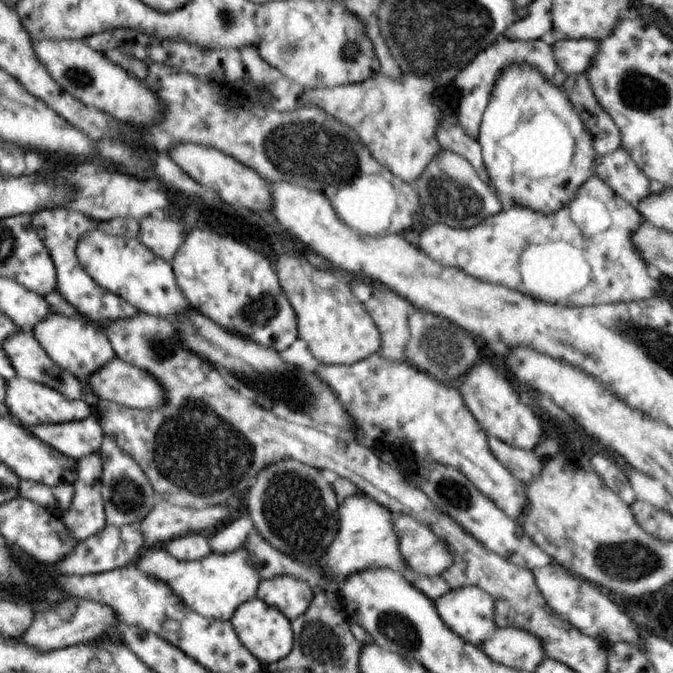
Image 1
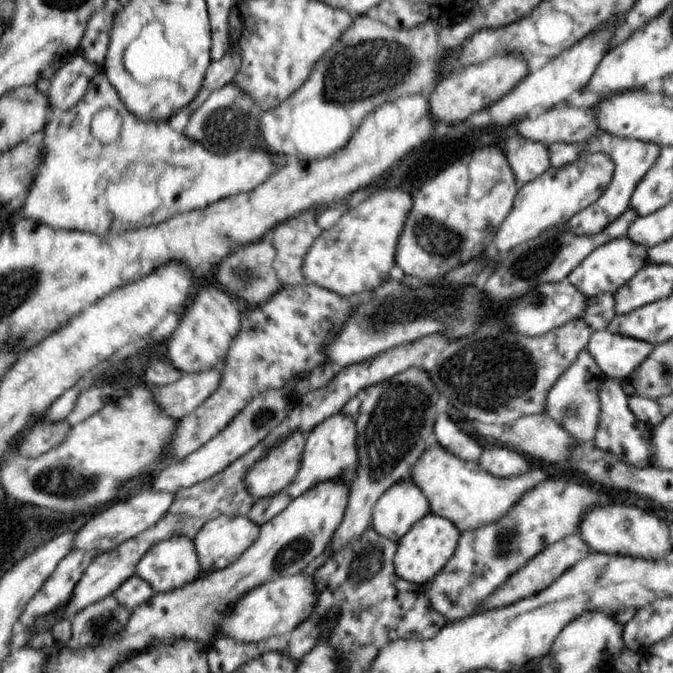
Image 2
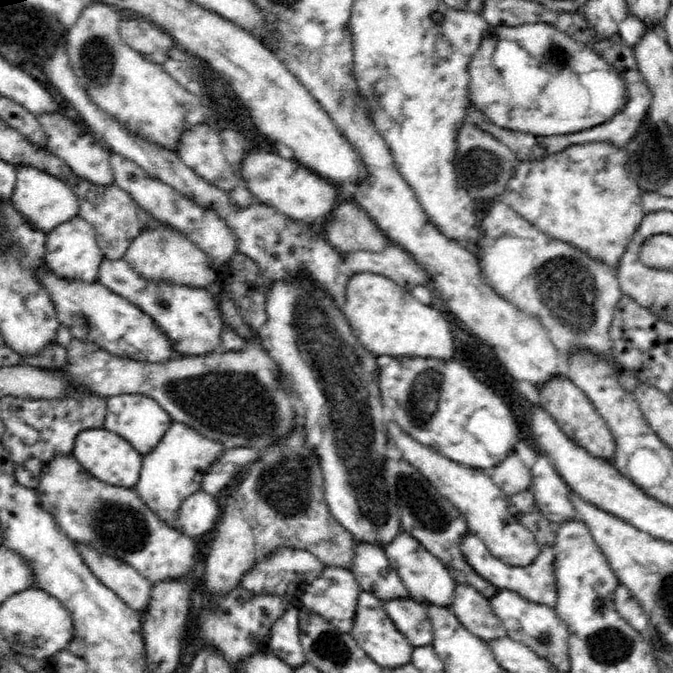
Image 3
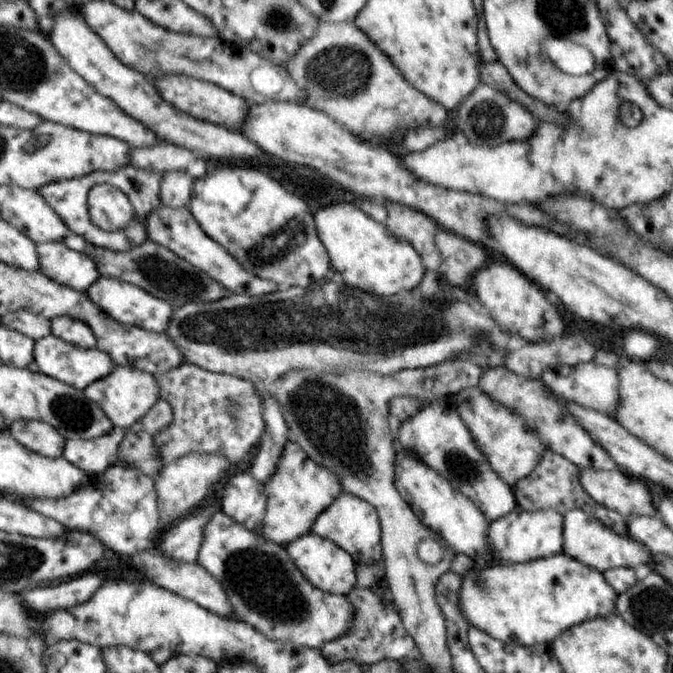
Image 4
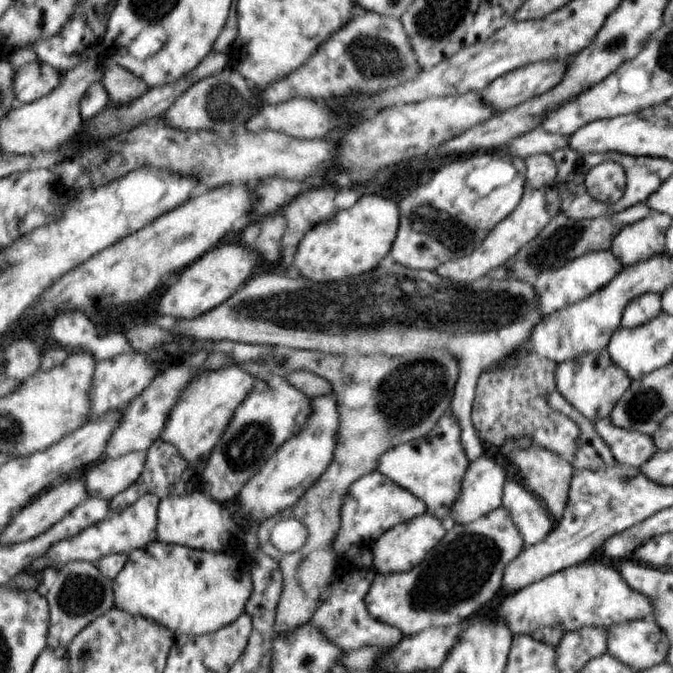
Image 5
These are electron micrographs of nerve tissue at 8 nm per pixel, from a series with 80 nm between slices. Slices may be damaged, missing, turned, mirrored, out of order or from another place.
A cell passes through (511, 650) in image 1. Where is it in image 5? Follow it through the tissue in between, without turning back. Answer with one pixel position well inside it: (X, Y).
(126, 532)

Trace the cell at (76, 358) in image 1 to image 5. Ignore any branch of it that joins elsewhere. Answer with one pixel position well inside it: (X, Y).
(555, 290)

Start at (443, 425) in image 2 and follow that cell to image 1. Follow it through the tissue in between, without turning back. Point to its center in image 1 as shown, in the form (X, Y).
(232, 537)

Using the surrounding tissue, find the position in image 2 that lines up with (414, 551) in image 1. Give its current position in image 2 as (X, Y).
(293, 474)

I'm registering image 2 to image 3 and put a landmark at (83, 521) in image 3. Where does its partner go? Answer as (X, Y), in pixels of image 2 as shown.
(487, 585)

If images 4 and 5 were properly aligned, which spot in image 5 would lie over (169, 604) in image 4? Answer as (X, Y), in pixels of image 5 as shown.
(551, 586)

